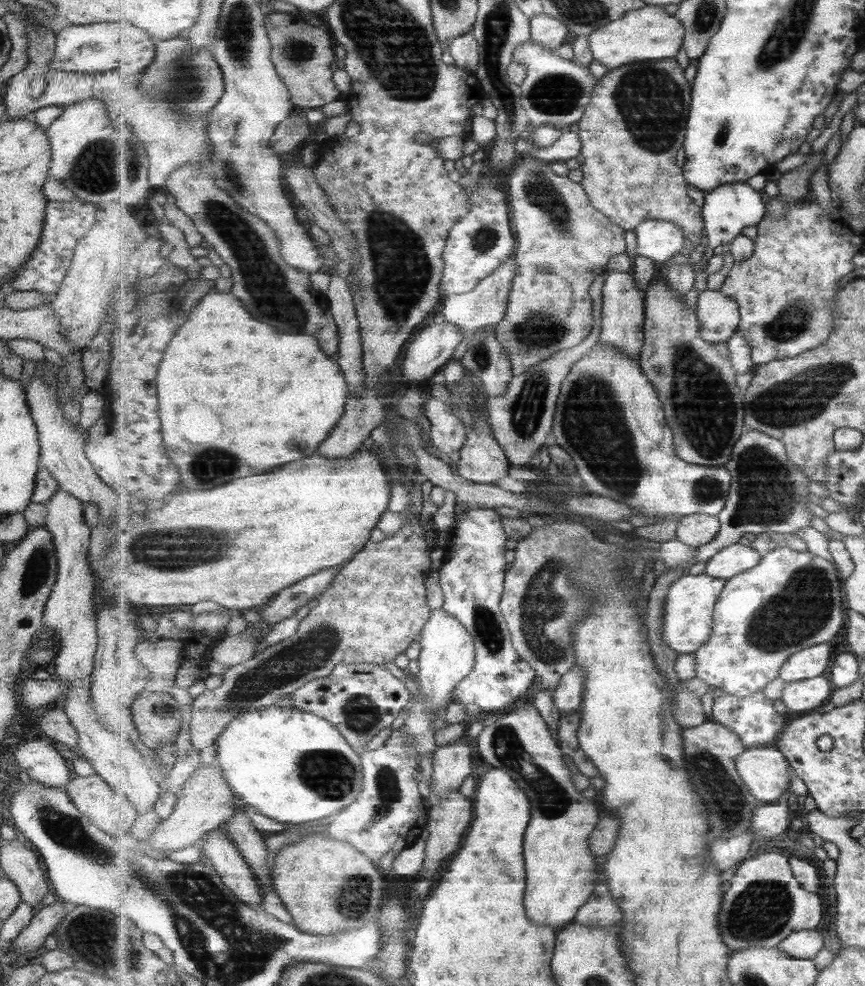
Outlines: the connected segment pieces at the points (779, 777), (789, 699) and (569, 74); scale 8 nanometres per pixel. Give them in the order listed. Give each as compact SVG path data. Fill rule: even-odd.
M775 746L750 747L736 759L739 774L761 803L780 802L791 782L792 768Z
M818 676L785 683L781 700L789 712L814 712L830 698L833 691L833 684L827 678Z
M530 40L520 44L514 60L527 67L528 73L522 88L522 104L527 110L531 129L541 125L552 125L558 129L568 129L575 122L580 123L587 106L591 104L597 78L589 72L589 67L577 64L574 59L563 58L555 50Z

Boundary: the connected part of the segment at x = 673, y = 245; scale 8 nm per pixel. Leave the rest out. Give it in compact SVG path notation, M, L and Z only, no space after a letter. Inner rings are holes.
M646 220L634 231L636 254L652 261L665 262L681 250L689 250L683 229L668 220Z

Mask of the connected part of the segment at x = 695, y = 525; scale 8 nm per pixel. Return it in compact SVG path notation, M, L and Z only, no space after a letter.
M697 513L678 520L676 536L681 542L699 548L709 544L719 534L721 528L718 515Z

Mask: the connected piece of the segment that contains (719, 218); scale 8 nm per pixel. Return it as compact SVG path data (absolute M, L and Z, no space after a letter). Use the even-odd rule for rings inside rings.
M748 183L723 184L707 193L702 213L706 220L708 249L713 250L719 245L733 243L747 226L757 227L766 216L768 206L763 202L761 190L751 188Z

